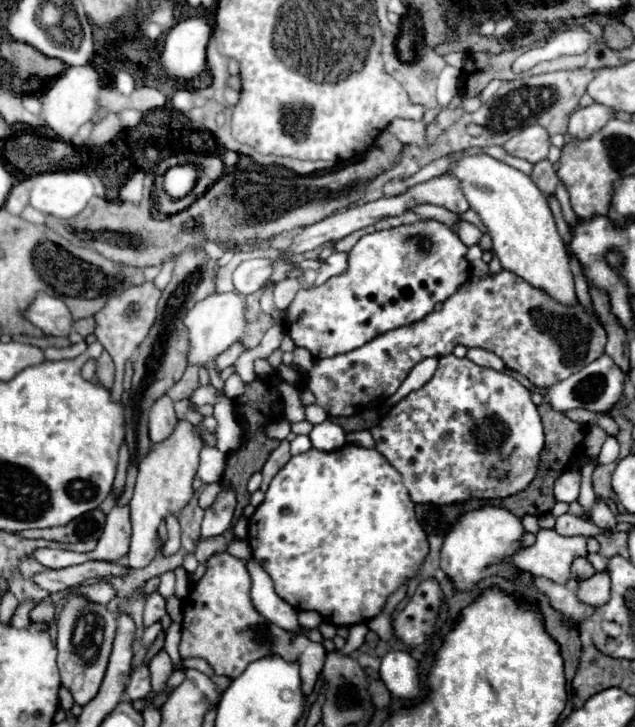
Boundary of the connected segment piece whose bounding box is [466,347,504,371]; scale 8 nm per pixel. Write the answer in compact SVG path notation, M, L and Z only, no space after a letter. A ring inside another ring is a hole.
M474 347L474 349L468 349L468 355L466 355L470 361L474 361L476 365L480 367L490 367L490 369L496 369L496 371L504 371L504 365L502 365L502 359L496 357L494 353L486 351L486 349L480 349L480 347Z

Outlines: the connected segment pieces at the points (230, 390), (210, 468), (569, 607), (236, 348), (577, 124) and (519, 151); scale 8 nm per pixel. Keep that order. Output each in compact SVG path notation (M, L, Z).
M233 373L225 382L223 392L231 400L237 399L244 392L245 384L240 377Z
M202 447L200 451L200 465L196 471L196 477L202 483L216 483L220 481L222 473L224 473L224 465L226 465L226 455L222 451L218 451L216 447Z
M534 577L534 583L540 591L544 591L550 599L550 605L554 609L558 609L564 617L578 621L584 613L592 615L594 609L584 605L578 597L576 597L576 585L574 583L566 583L566 585L558 585L554 581L542 579L542 577Z
M240 341L240 345L232 345L232 349L226 349L226 351L218 357L218 369L222 371L222 369L226 369L228 365L232 365L244 351L246 351L246 347L244 347L242 341Z
M592 103L590 107L578 109L570 117L568 133L572 137L590 137L598 129L602 129L614 117L614 113L616 113L614 109L608 109L606 105L600 105L600 103Z
M530 125L522 129L518 135L514 135L504 149L512 153L514 157L526 159L530 163L538 163L546 159L548 149L550 149L550 137L548 131L542 125Z

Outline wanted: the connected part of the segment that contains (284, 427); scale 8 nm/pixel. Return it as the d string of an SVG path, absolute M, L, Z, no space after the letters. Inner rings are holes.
M278 419L278 421L270 421L268 425L264 425L264 433L268 433L268 437L272 439L286 439L286 435L290 433L290 423L286 419Z

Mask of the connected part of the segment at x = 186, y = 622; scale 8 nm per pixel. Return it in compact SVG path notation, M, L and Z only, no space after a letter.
M230 553L212 555L206 561L204 577L194 583L188 597L182 601L182 641L180 655L182 659L200 657L206 659L216 675L238 677L252 661L262 659L266 655L282 655L288 661L300 663L300 677L304 683L304 693L310 695L320 675L326 649L320 643L310 641L304 635L292 637L288 631L272 625L260 613L256 613L248 593L252 581L246 571L246 563Z

